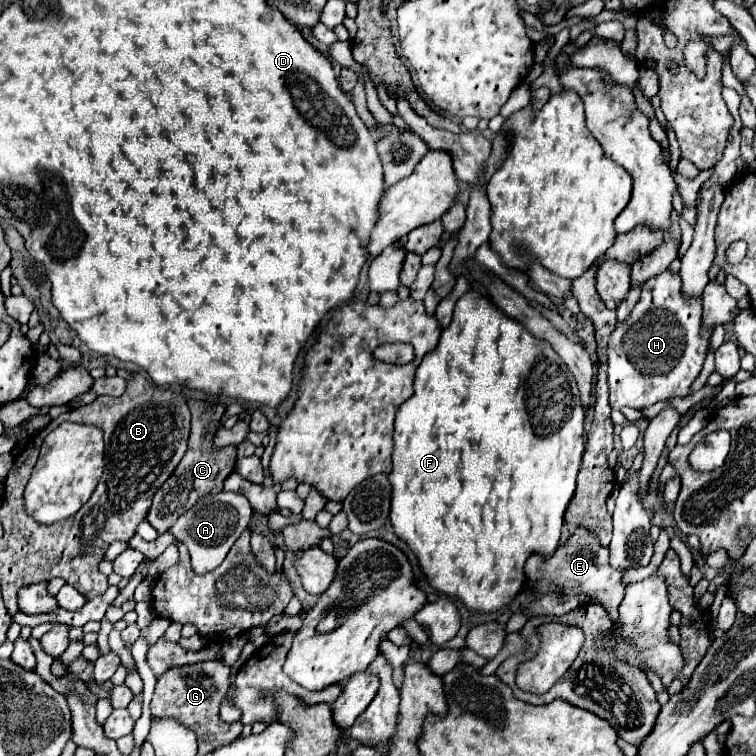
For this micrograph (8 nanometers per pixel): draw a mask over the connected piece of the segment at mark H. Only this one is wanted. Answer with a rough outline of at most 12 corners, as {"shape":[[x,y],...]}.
{"shape":[[669,270],[609,338],[613,410],[685,398],[709,330]]}

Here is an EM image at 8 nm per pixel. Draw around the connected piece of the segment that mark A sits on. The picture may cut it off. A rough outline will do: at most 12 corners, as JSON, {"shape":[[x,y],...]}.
{"shape":[[235,492],[203,496],[169,532],[187,546],[195,574],[225,560],[249,526]]}

